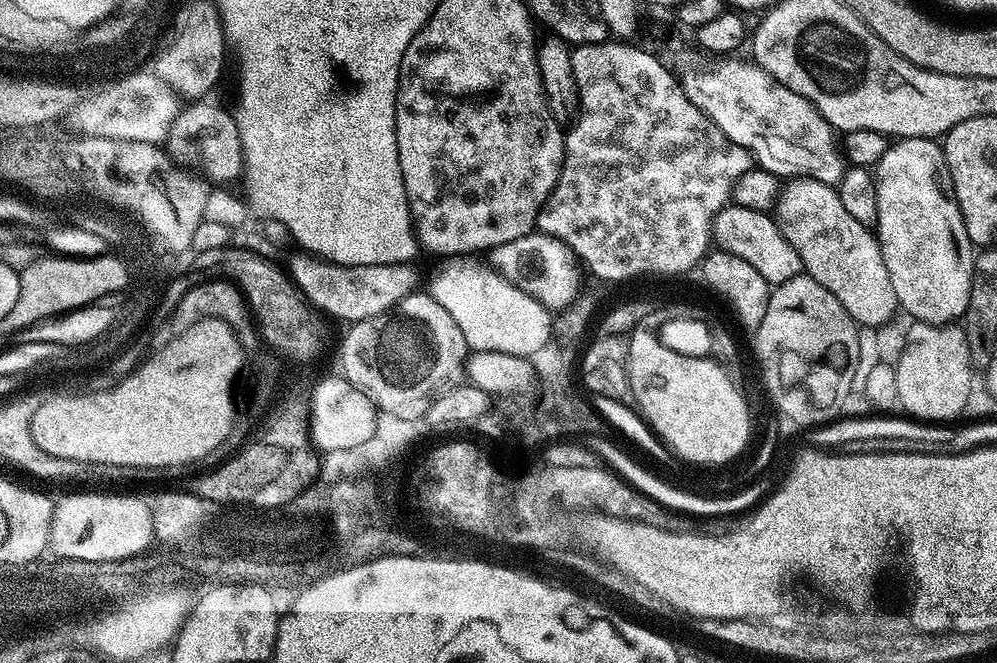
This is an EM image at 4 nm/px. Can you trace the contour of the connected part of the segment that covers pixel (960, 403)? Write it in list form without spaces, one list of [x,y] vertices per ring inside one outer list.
[[[909,323],[900,357],[894,360],[898,374],[900,408],[909,417],[925,422],[952,422],[968,404],[972,392],[972,359],[966,334],[959,323]]]

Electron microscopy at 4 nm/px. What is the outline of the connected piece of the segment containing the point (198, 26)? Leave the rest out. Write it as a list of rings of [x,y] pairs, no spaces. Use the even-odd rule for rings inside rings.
[[[194,4],[192,8],[179,6],[174,14],[177,17],[176,32],[173,33],[168,50],[160,56],[159,69],[172,80],[172,88],[175,88],[181,97],[204,98],[209,95],[208,91],[220,80],[224,72],[224,36],[226,40],[226,28],[223,21],[206,4]]]

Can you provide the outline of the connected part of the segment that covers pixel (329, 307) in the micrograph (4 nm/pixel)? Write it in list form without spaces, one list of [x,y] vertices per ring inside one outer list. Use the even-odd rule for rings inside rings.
[[[296,250],[286,263],[286,271],[292,277],[293,284],[317,313],[325,312],[336,320],[347,322],[374,318],[389,312],[399,300],[412,295],[417,287],[416,272],[412,267],[411,263],[370,266],[333,264],[330,260],[322,260],[303,250]]]

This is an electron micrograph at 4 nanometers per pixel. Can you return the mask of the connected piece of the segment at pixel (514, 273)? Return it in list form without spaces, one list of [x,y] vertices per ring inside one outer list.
[[[531,232],[514,242],[506,242],[502,246],[491,249],[491,256],[491,267],[524,293],[530,294],[549,311],[557,312],[564,309],[580,292],[579,267],[575,256],[561,240],[553,236]]]

